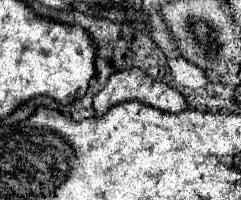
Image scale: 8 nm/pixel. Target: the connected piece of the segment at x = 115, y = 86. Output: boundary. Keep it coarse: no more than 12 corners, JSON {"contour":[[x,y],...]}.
{"contour":[[141,69],[111,75],[93,99],[95,115],[123,101],[141,101],[181,113],[187,101],[177,89]]}

